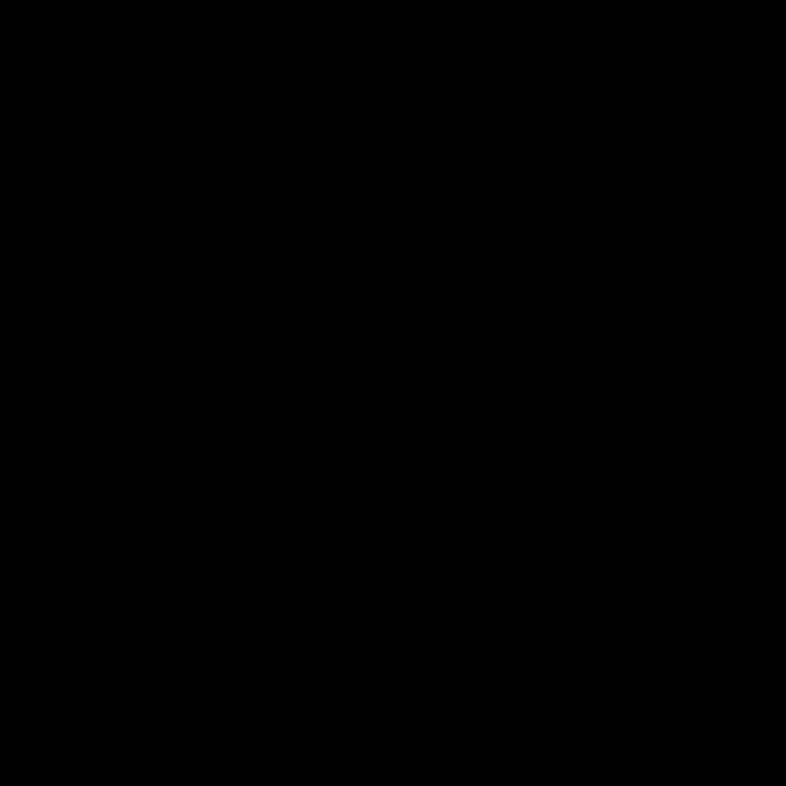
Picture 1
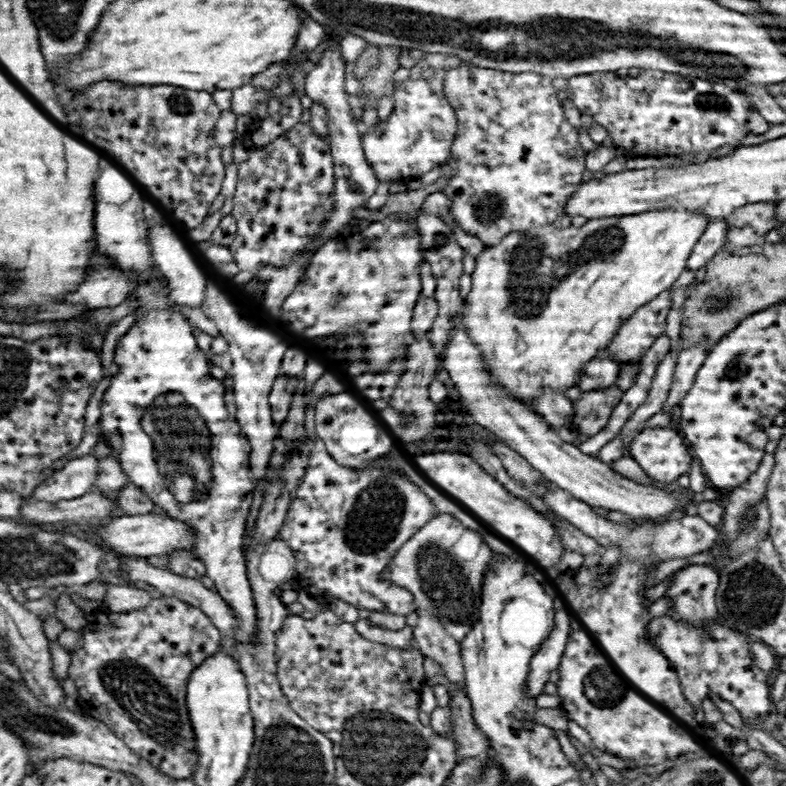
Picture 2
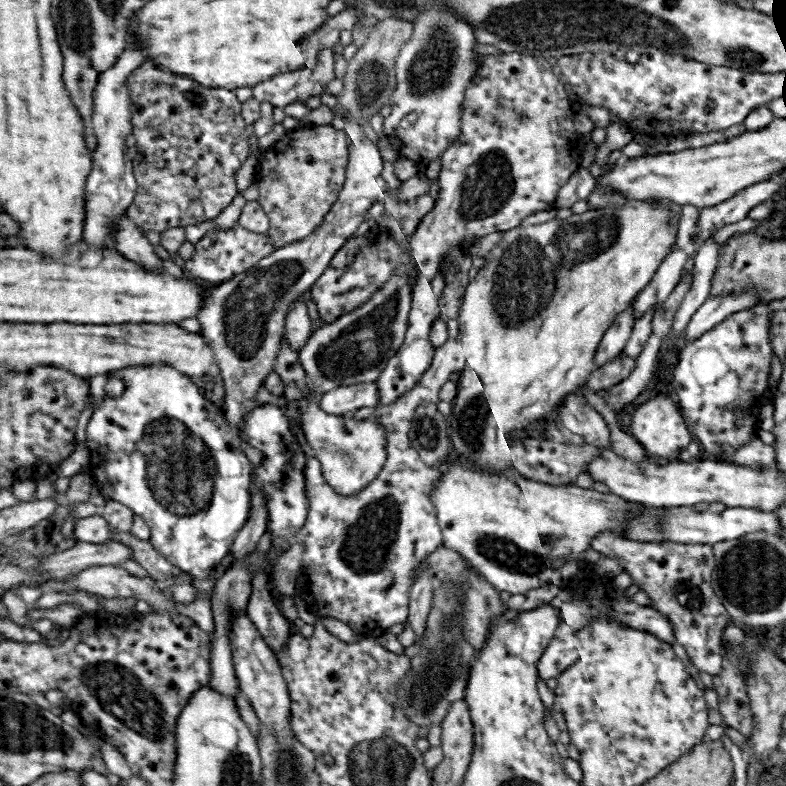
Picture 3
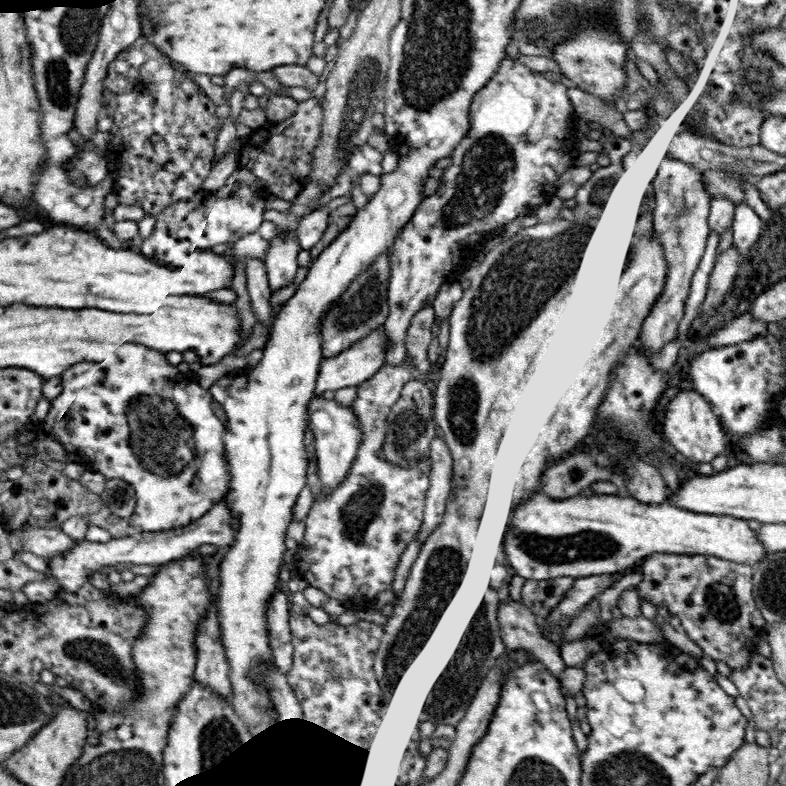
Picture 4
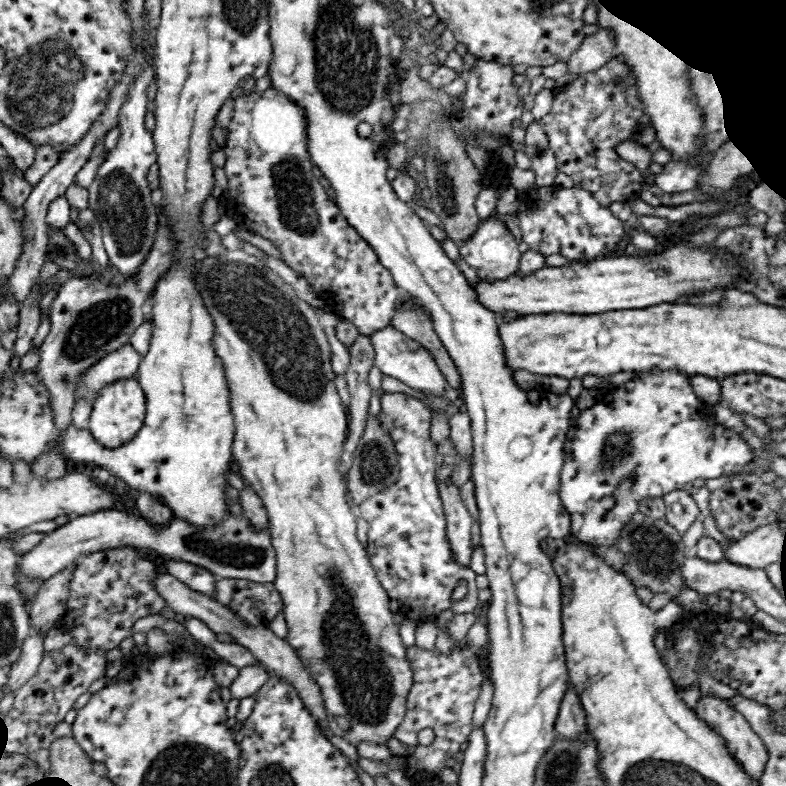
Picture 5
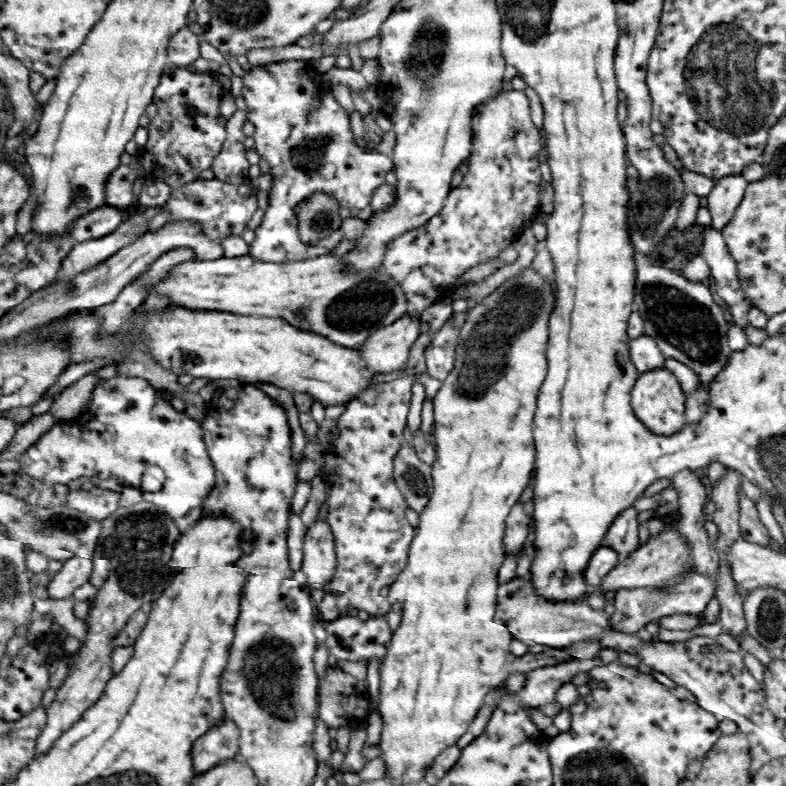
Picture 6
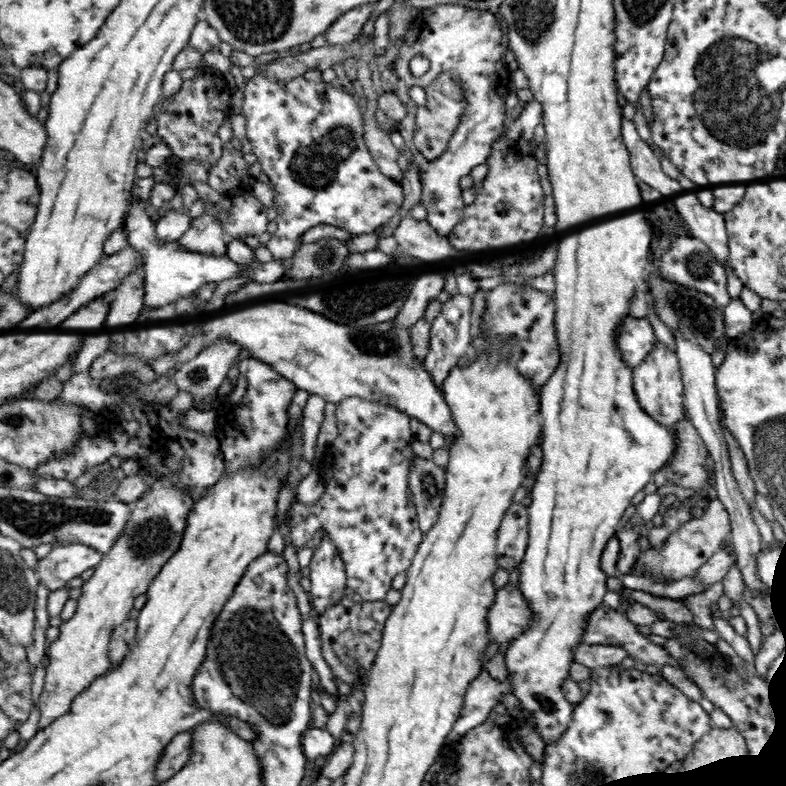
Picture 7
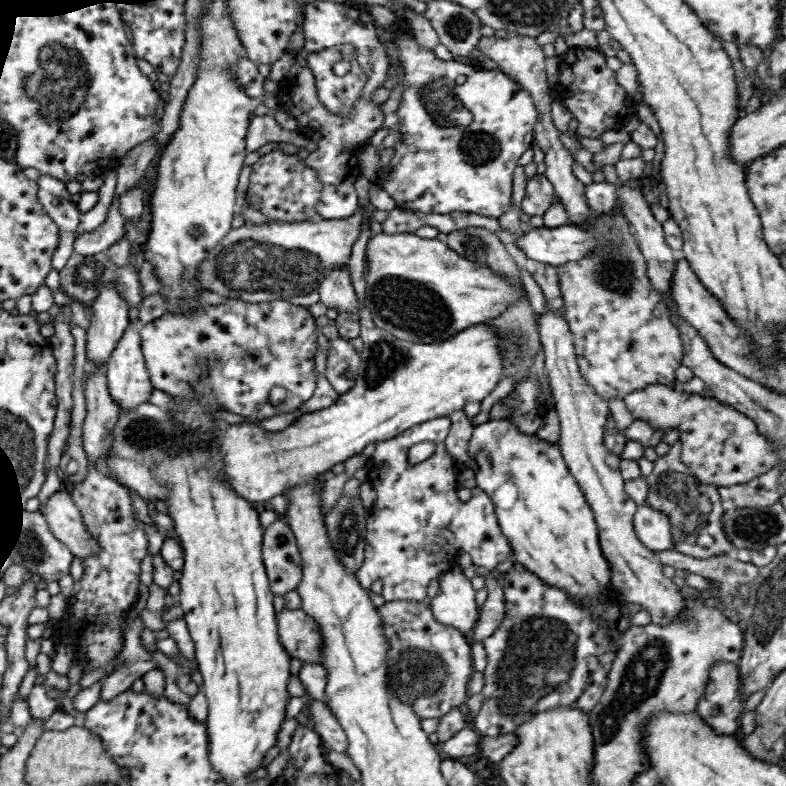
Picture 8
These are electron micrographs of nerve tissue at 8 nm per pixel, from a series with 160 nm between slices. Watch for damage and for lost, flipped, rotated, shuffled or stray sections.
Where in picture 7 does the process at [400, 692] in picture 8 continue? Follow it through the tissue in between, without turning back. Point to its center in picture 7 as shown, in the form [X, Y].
[352, 633]

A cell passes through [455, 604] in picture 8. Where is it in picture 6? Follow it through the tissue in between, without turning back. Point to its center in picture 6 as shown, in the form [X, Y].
[320, 554]

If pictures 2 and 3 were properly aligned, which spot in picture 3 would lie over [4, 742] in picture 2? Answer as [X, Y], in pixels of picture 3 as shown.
[6, 756]

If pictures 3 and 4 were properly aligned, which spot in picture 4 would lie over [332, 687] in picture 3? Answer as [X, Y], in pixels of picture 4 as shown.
[320, 659]

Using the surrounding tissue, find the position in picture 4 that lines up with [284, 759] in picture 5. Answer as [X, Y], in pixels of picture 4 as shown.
[522, 756]

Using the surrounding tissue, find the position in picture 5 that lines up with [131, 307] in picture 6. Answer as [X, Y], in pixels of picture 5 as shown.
[645, 309]

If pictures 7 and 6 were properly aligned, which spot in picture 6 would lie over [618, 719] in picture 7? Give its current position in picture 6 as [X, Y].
[628, 725]

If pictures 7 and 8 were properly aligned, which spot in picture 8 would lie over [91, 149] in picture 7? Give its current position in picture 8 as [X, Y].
[696, 140]

